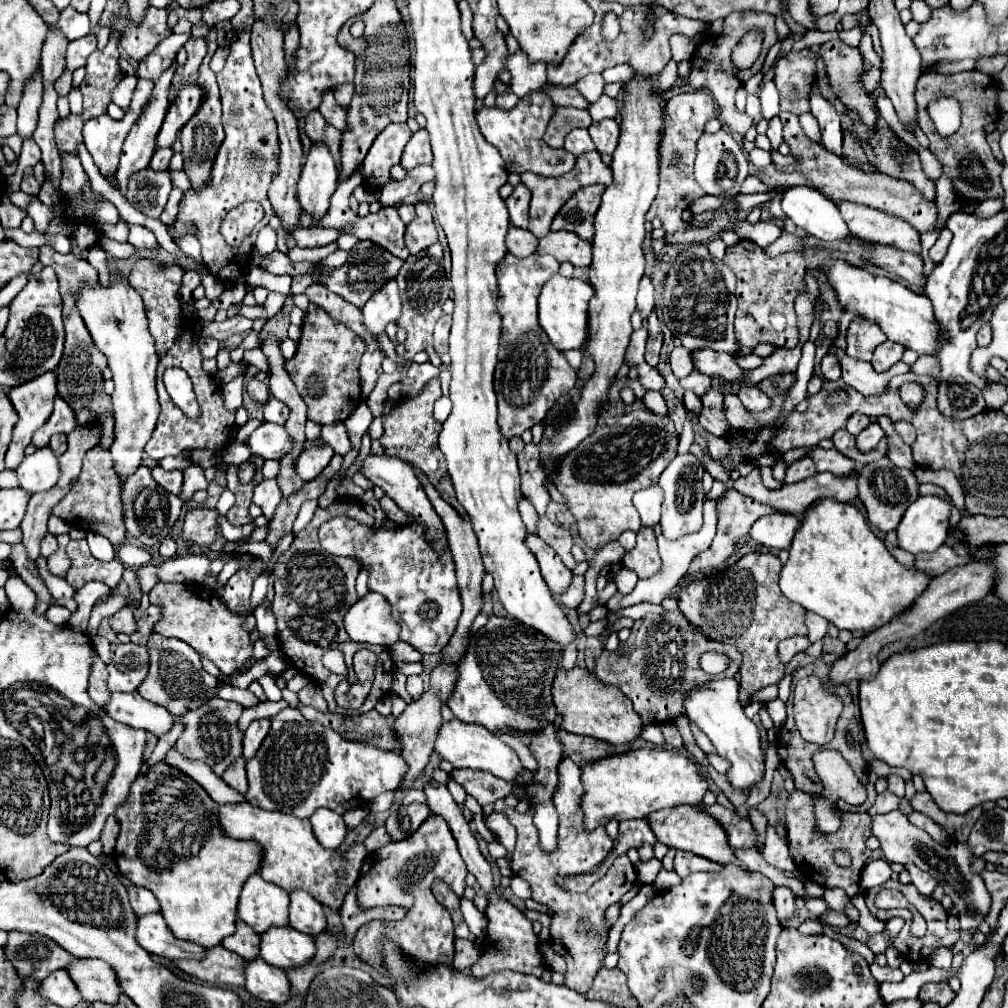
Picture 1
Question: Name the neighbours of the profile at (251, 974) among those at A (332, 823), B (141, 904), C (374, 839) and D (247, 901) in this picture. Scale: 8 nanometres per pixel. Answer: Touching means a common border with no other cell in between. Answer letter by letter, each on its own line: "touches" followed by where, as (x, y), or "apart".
A: apart
B: apart
C: apart
D: apart

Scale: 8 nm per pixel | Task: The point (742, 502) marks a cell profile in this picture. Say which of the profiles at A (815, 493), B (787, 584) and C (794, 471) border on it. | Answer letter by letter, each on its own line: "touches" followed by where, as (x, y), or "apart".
A: touches (754, 499)
B: apart
C: apart

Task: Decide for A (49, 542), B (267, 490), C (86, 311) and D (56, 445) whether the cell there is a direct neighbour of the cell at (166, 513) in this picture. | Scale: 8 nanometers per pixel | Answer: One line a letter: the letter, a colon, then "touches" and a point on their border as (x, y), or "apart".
A: apart
B: apart
C: touches (129, 476)
D: apart

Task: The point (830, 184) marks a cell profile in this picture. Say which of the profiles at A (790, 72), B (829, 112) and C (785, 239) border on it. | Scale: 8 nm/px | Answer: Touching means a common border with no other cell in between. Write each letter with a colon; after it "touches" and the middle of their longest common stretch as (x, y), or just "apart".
A: touches (789, 111)
B: touches (829, 150)
C: apart

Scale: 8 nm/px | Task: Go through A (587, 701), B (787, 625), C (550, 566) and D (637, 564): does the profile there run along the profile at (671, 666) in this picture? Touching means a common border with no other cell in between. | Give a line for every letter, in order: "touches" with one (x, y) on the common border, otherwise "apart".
A: touches (624, 694)
B: touches (728, 644)
C: apart
D: apart

